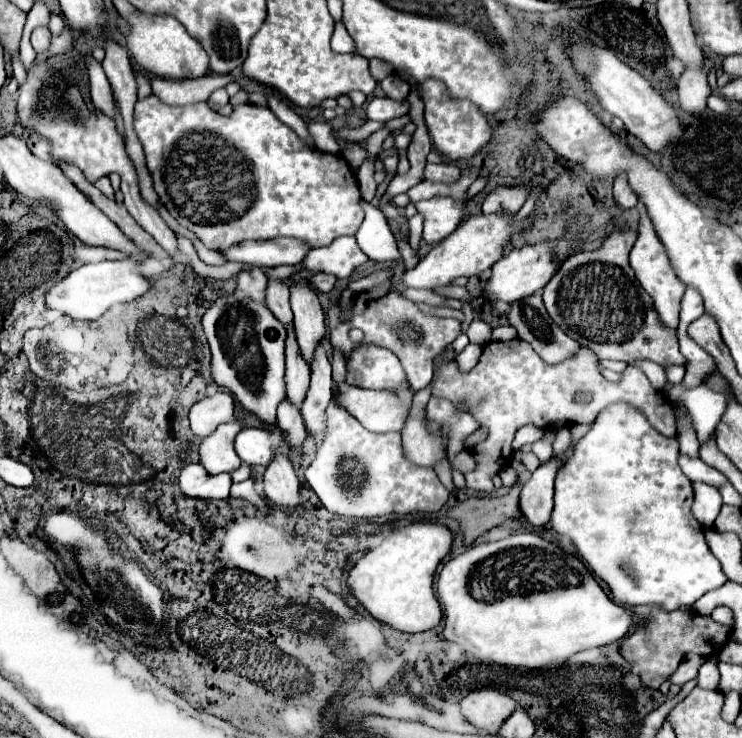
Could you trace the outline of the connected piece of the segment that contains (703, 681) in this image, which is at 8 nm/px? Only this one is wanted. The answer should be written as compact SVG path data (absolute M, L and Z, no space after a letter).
M705 661L699 669L699 675L697 675L697 683L699 687L703 689L717 689L717 683L719 683L719 671L717 671L717 665L713 661Z

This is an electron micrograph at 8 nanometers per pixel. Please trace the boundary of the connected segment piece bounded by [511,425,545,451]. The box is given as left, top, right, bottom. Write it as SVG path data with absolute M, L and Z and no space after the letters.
M527 425L527 427L522 427L516 432L513 443L511 443L513 451L517 451L519 447L523 447L525 443L533 443L533 441L541 439L541 437L543 437L543 433L545 433L543 429L535 429L533 425Z

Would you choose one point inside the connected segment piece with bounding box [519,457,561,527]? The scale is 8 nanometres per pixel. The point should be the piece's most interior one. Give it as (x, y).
(536, 501)

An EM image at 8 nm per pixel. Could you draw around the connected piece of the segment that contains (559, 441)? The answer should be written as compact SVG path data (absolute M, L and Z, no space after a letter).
M563 427L563 429L559 429L559 431L557 431L557 437L555 437L555 441L553 441L555 455L563 453L569 445L571 445L571 433L569 433L569 429L567 429L567 427Z

